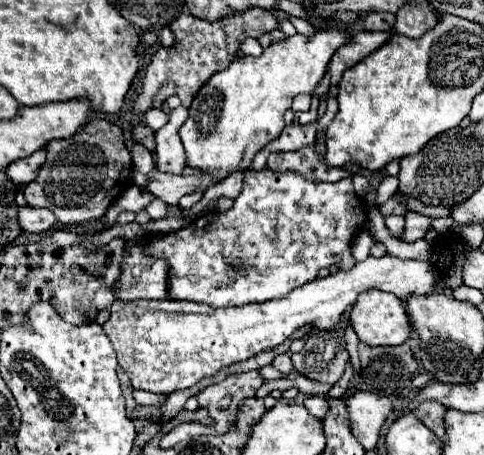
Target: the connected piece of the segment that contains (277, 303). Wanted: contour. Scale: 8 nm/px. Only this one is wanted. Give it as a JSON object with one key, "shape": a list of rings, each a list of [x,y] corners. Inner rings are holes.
{"shape":[[[386,254],[382,258],[366,258],[350,270],[334,270],[326,278],[316,278],[284,298],[274,298],[262,304],[212,308],[208,304],[184,300],[116,300],[110,306],[110,318],[102,330],[110,338],[118,364],[136,390],[172,394],[194,386],[204,376],[212,376],[230,364],[278,346],[306,324],[312,324],[318,330],[334,328],[346,308],[366,290],[376,288],[398,298],[410,294],[420,296],[434,292],[436,276],[438,270],[434,270],[430,262],[400,260]]]}

